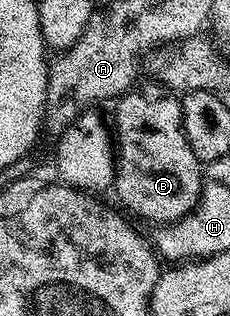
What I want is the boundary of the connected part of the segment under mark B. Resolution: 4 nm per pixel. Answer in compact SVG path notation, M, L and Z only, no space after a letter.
M158 83L150 84L144 89L136 88L124 93L114 102L113 141L117 146L117 156L113 193L119 196L118 204L128 214L140 213L147 221L159 221L155 223L174 223L180 217L187 216L198 205L199 198L203 195L204 166L190 150L189 139L183 130L180 98Z

